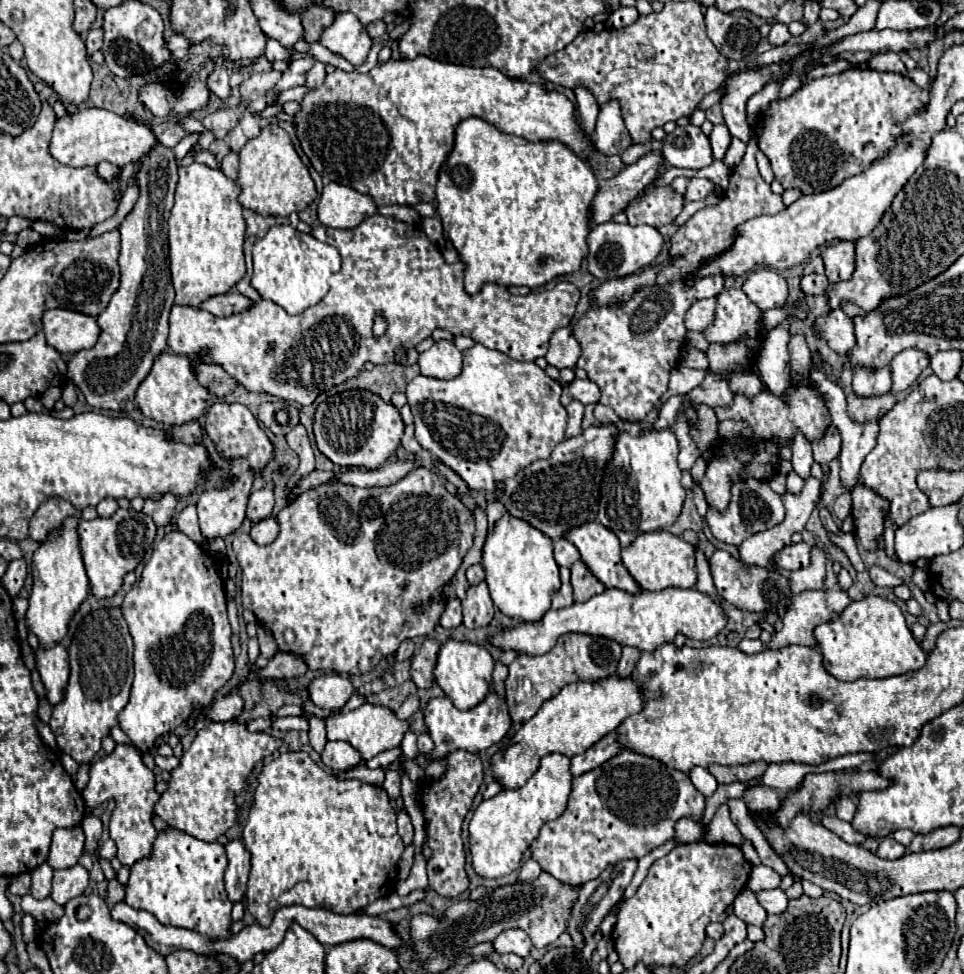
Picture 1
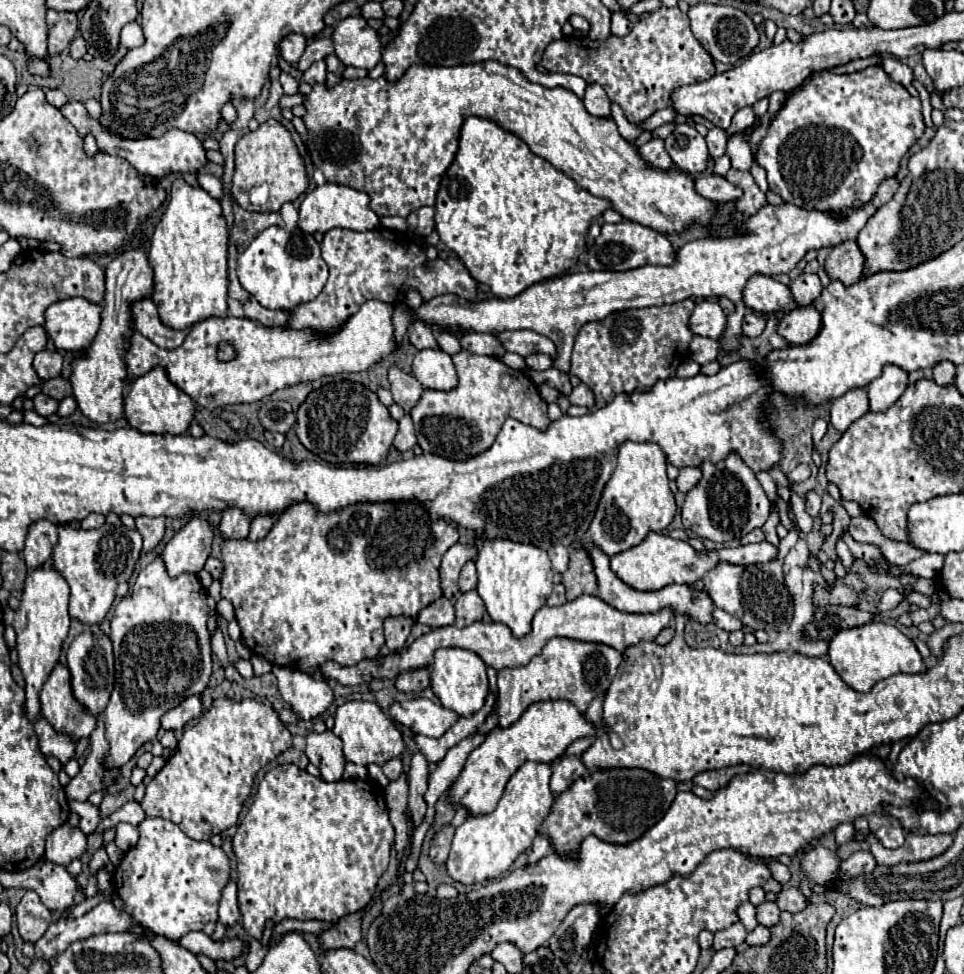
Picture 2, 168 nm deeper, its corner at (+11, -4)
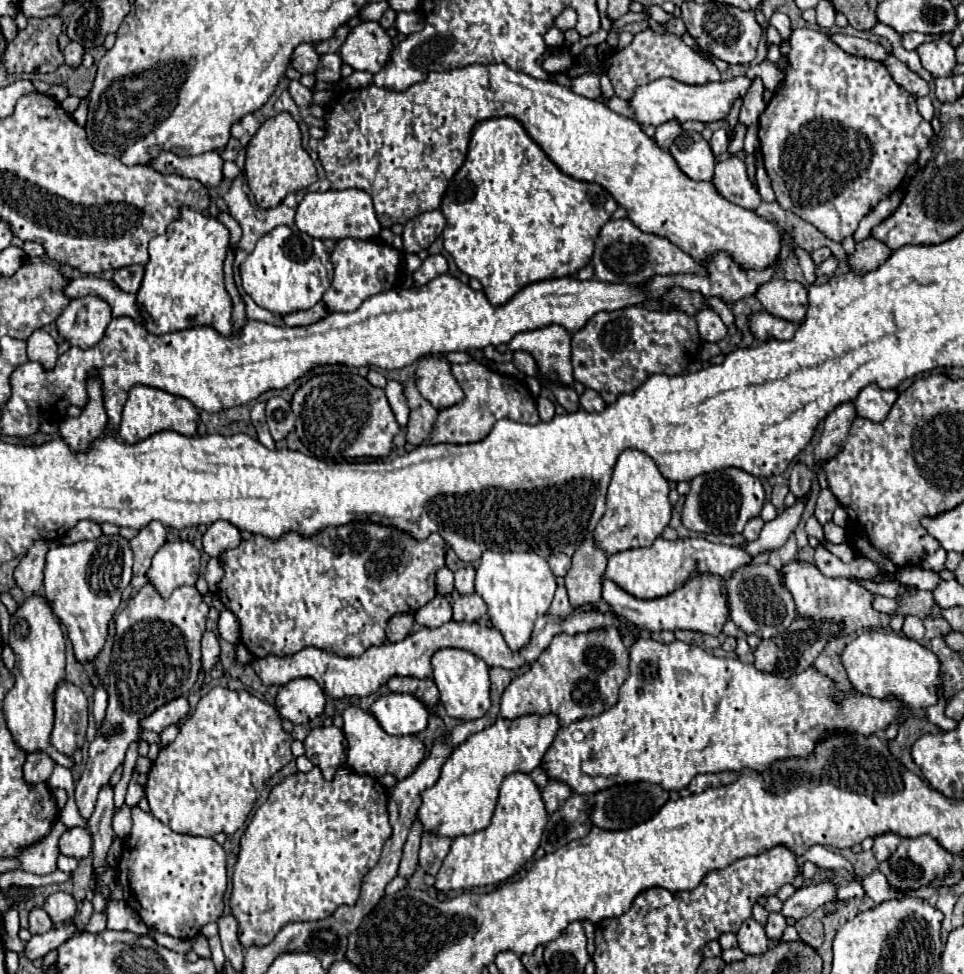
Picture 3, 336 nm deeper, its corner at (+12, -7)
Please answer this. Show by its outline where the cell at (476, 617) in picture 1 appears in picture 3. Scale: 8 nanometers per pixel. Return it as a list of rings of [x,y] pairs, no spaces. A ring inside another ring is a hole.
[[[478,594],[460,596],[454,604],[454,620],[458,622],[476,622],[486,614],[486,602]]]

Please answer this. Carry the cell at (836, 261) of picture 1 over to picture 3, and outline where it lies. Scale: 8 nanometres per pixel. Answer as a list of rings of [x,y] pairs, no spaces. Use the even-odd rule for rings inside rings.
[[[866,238],[856,244],[856,252],[852,256],[848,256],[848,262],[850,262],[852,270],[868,272],[868,270],[876,270],[882,262],[886,262],[890,254],[892,254],[892,250],[884,242],[880,242],[876,238]]]

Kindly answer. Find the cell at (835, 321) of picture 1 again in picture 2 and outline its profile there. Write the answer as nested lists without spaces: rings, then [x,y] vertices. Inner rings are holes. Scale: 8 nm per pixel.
[[[803,307],[787,313],[777,331],[791,345],[807,345],[817,337],[817,329],[821,329],[821,313],[815,307]]]

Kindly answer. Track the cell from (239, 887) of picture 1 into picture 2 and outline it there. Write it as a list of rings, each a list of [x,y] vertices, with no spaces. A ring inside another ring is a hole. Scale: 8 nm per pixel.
[[[229,881],[221,893],[219,921],[229,927],[239,919],[241,919],[241,913],[239,913],[239,905],[237,905],[237,885],[235,885],[235,881]]]

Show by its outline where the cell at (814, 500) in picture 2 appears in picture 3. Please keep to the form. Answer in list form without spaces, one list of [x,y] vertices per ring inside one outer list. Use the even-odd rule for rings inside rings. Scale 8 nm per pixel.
[[[796,462],[792,472],[790,472],[790,480],[788,480],[788,486],[790,486],[790,492],[794,492],[796,498],[804,496],[806,492],[810,492],[810,482],[812,482],[812,476],[814,472],[802,464],[802,462]]]

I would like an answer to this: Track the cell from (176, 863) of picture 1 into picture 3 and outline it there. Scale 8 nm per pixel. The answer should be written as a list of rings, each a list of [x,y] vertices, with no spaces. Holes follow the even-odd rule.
[[[132,808],[132,832],[118,864],[124,900],[140,914],[146,926],[174,938],[192,940],[200,928],[220,918],[226,892],[226,852],[214,838],[172,832],[152,814]]]

